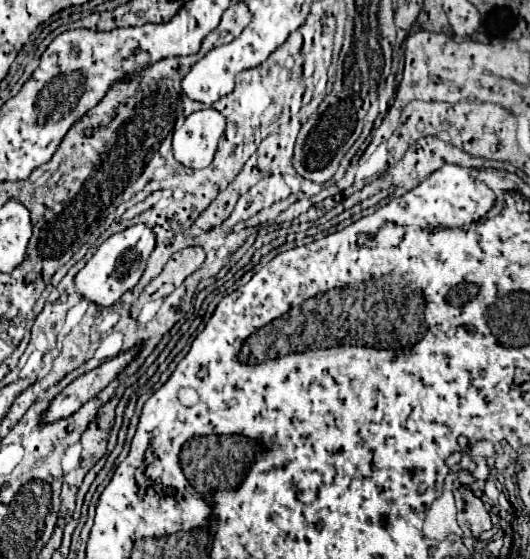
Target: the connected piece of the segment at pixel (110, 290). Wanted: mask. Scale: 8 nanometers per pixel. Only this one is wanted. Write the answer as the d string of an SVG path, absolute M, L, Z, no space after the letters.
M136 224L110 236L106 242L102 242L102 246L94 252L94 256L86 262L86 266L74 276L74 286L78 294L88 302L96 302L98 306L112 306L122 298L124 292L132 290L138 284L154 246L156 238L152 230L144 224Z

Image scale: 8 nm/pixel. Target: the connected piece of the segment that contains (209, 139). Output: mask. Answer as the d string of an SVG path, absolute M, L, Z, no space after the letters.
M214 108L190 114L180 130L174 132L174 158L190 168L206 168L226 130L226 118Z

